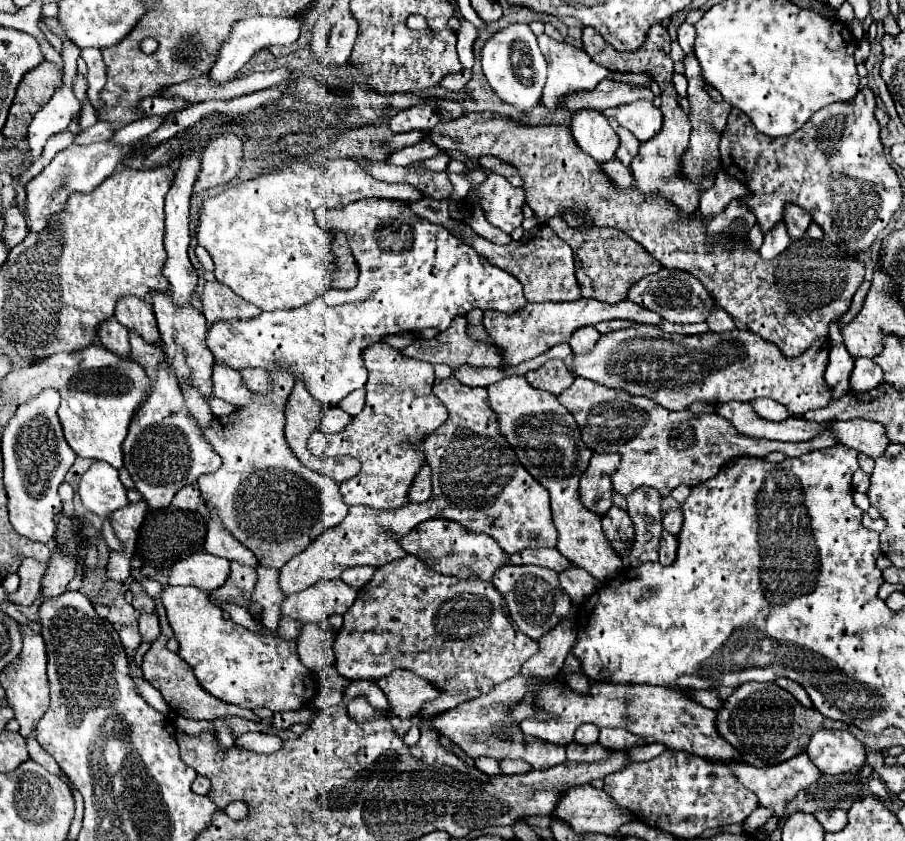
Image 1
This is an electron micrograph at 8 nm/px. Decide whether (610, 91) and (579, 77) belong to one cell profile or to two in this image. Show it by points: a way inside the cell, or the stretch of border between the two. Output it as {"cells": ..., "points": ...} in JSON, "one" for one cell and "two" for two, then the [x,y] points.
{"cells":"two","points":[[563,109],[563,101],[565,100],[566,96],[575,93],[582,93],[583,91],[592,91],[602,80],[609,78]]}

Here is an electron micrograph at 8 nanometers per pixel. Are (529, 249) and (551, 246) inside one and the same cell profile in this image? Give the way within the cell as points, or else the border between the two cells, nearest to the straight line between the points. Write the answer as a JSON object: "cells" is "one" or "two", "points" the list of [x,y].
{"cells":"one","points":[[548,250]]}

